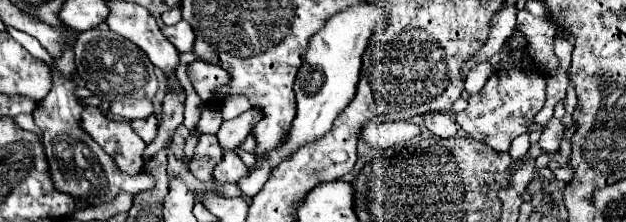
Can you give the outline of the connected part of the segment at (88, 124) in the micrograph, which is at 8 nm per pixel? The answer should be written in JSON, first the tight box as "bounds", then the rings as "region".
{"bounds":[83,107,145,173],"region":[[[85,107],[85,113],[83,113],[83,129],[115,159],[117,167],[121,167],[125,173],[139,173],[143,169],[143,149],[145,149],[145,143],[141,141],[141,137],[137,137],[137,133],[133,131],[131,123],[129,121],[109,121],[101,111],[99,107]]]}

